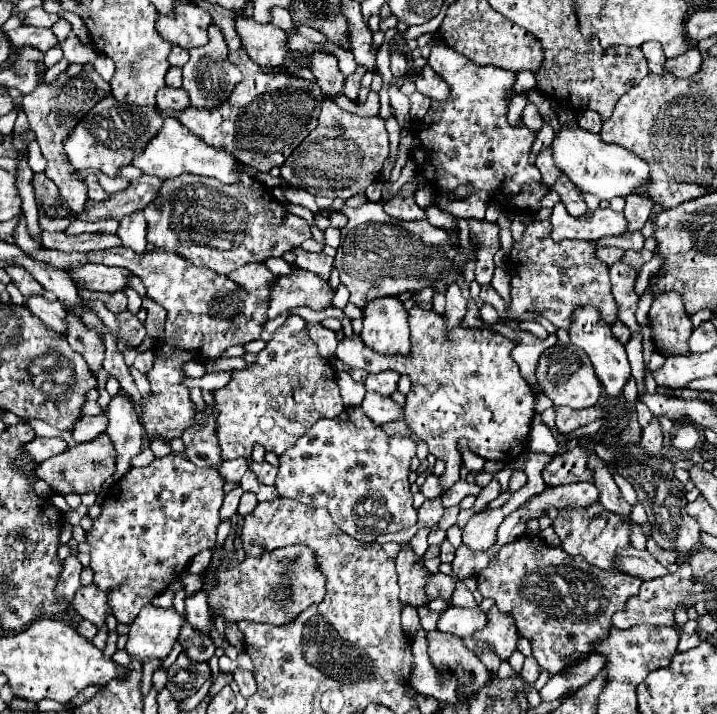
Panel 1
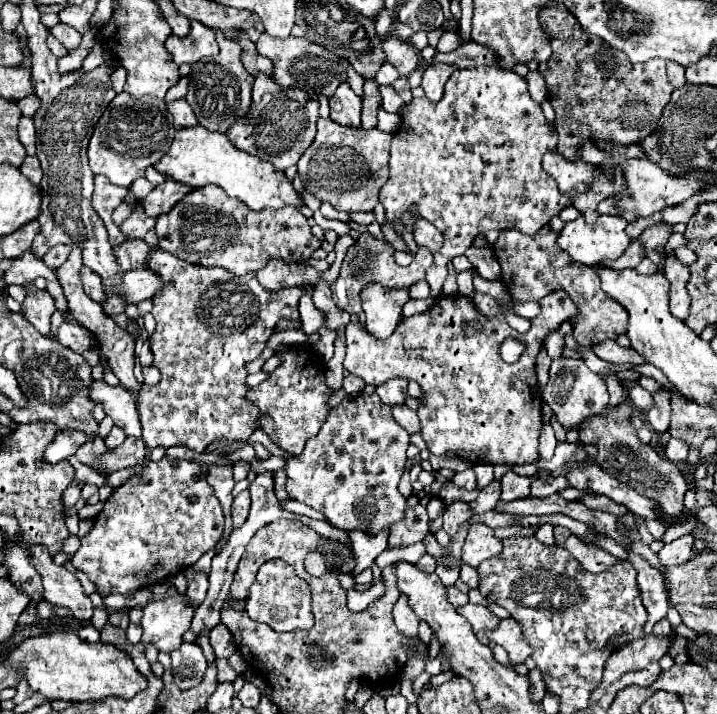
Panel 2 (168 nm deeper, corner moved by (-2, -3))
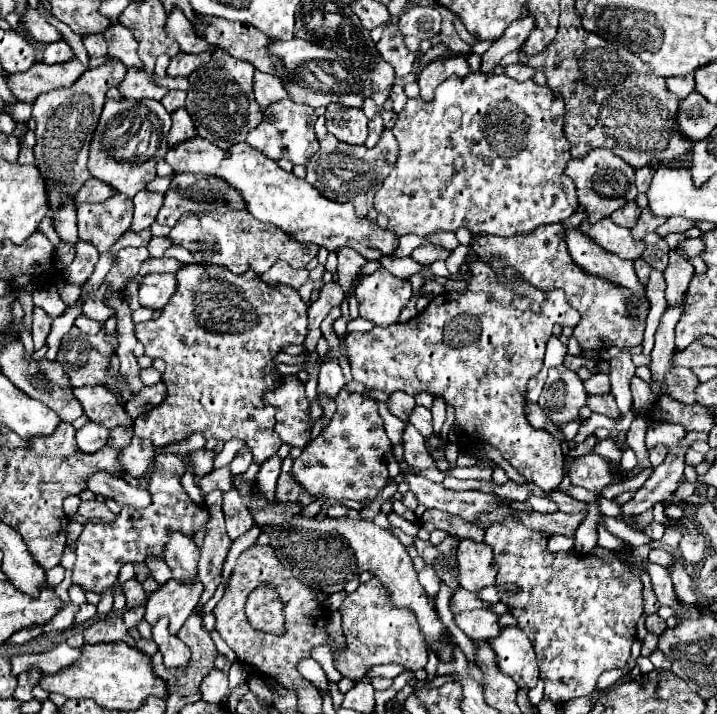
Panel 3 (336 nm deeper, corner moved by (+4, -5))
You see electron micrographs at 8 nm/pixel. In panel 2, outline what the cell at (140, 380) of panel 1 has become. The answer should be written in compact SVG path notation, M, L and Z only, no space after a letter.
M73 247L71 255L67 257L67 261L65 261L65 263L59 267L59 271L57 271L57 279L61 281L61 287L63 287L63 293L65 293L65 297L67 297L69 309L71 309L73 317L75 317L81 325L85 325L87 329L91 329L91 331L97 335L97 339L101 339L101 351L107 355L107 361L111 363L111 369L113 369L113 373L119 377L121 385L123 385L127 391L131 391L131 393L139 393L143 385L141 385L141 383L135 379L135 375L133 375L133 365L135 365L135 357L133 357L135 339L133 339L125 329L119 329L117 323L115 323L111 317L105 315L105 311L103 311L103 307L101 307L99 303L91 301L91 299L83 293L81 281L79 281L79 271L81 271L81 267L83 267L83 263L81 263L81 253L79 253L77 247Z

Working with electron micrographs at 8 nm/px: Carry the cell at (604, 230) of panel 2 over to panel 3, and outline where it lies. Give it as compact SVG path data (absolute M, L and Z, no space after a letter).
M601 219L599 223L583 221L581 229L593 237L597 245L601 245L605 251L619 255L621 259L639 259L645 251L645 241L637 241L631 235L631 229L615 225L611 219Z

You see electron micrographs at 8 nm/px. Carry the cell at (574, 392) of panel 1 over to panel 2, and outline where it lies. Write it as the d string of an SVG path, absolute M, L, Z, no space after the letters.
M557 357L553 359L549 369L549 383L543 389L543 401L553 409L565 429L573 429L585 419L599 415L609 403L609 393L605 381L597 373L593 373L581 359Z

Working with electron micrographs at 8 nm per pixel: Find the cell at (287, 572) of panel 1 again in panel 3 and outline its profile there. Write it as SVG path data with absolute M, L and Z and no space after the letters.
M263 585L255 589L247 599L247 619L249 623L267 633L283 633L283 603L273 587Z

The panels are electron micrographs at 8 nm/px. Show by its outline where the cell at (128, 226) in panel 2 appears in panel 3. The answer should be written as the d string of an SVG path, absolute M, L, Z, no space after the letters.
M143 189L141 193L137 193L133 197L135 217L133 217L131 229L133 231L143 231L143 229L151 227L151 223L155 221L157 213L161 209L161 201L163 201L161 193L153 193L153 191L147 191L147 189Z

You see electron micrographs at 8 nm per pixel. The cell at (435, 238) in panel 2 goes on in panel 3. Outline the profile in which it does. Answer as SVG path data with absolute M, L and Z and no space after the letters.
M425 245L425 247L415 249L411 257L413 257L417 263L421 263L421 265L431 265L431 263L435 263L435 261L439 261L439 259L445 261L445 259L449 257L449 253L451 253L451 251L439 251L437 245Z

